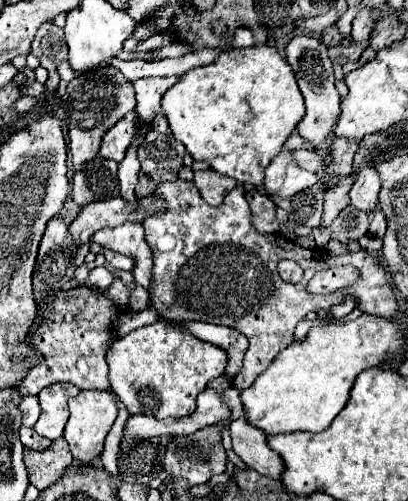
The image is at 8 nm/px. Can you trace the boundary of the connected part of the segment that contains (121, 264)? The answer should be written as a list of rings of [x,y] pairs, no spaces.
[[[103,250],[103,254],[105,254],[107,264],[109,264],[111,268],[115,268],[115,270],[129,270],[129,272],[131,272],[131,268],[133,268],[131,258],[127,258],[127,256],[119,254],[119,252],[113,252],[113,250]]]

